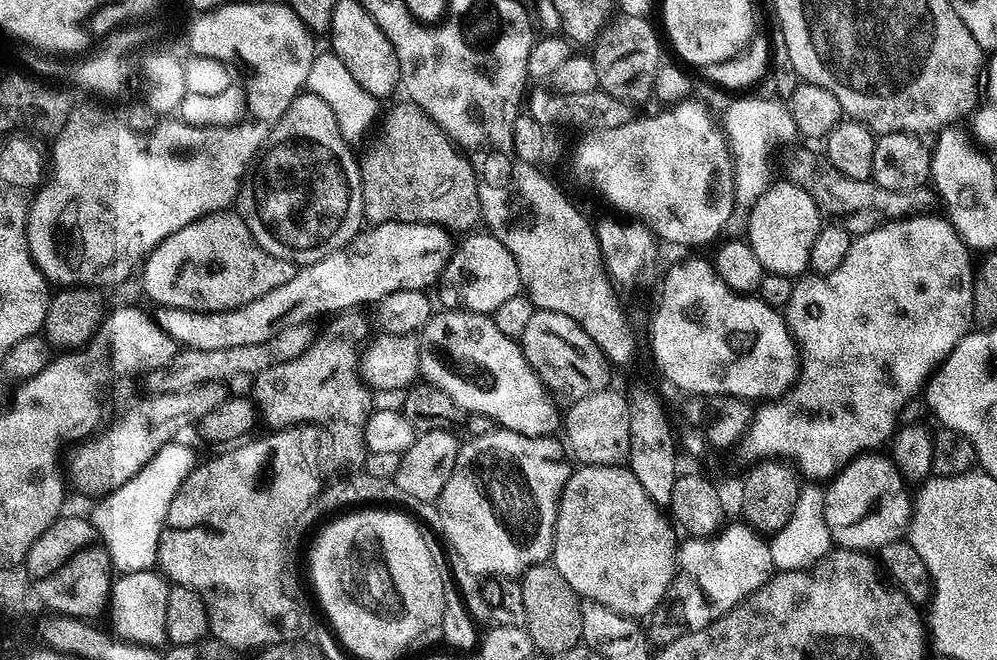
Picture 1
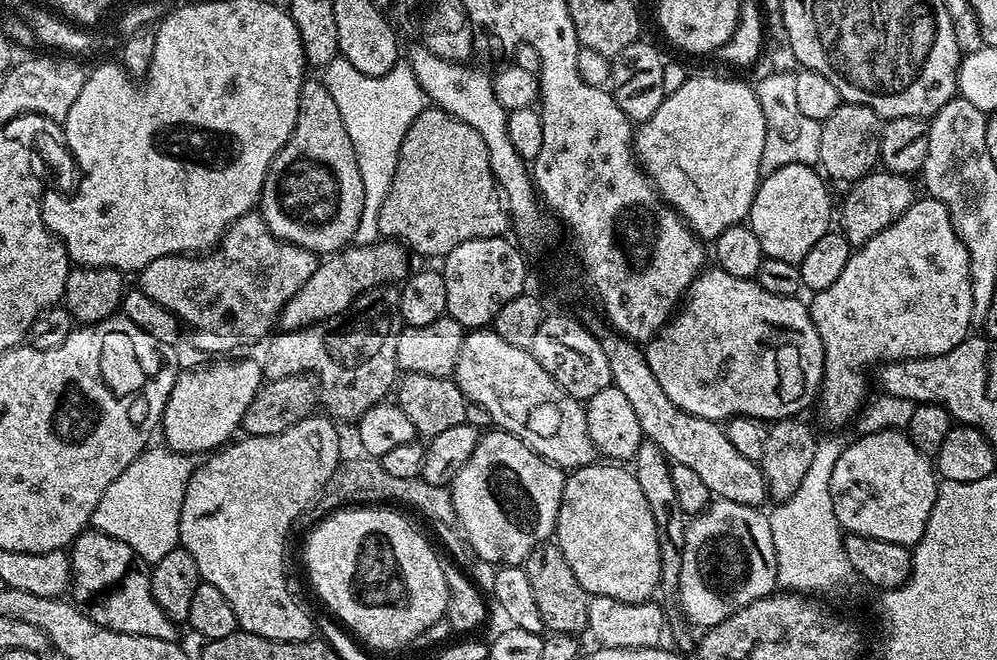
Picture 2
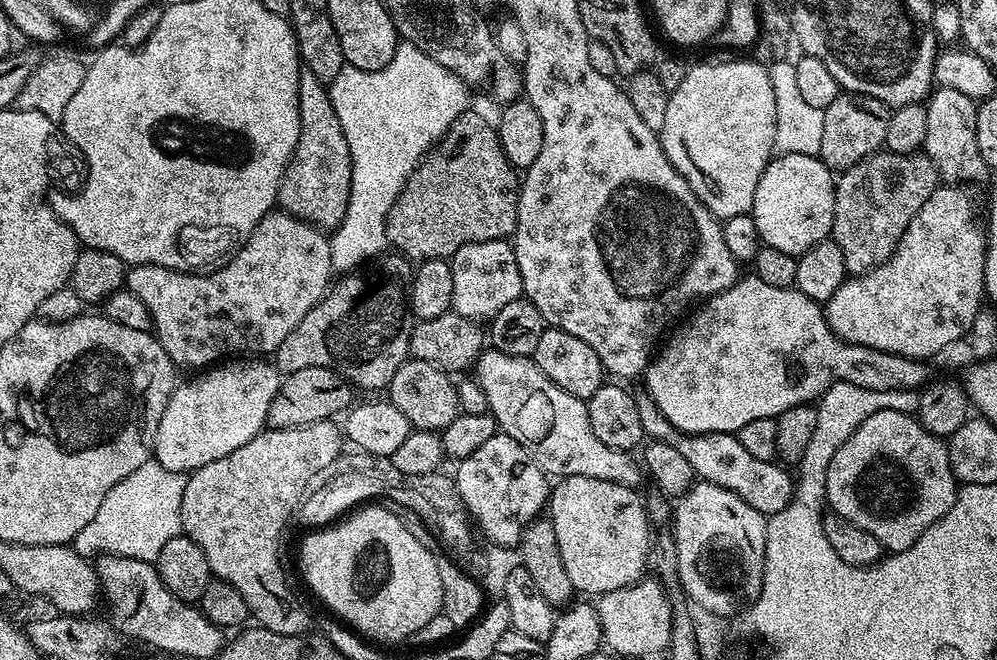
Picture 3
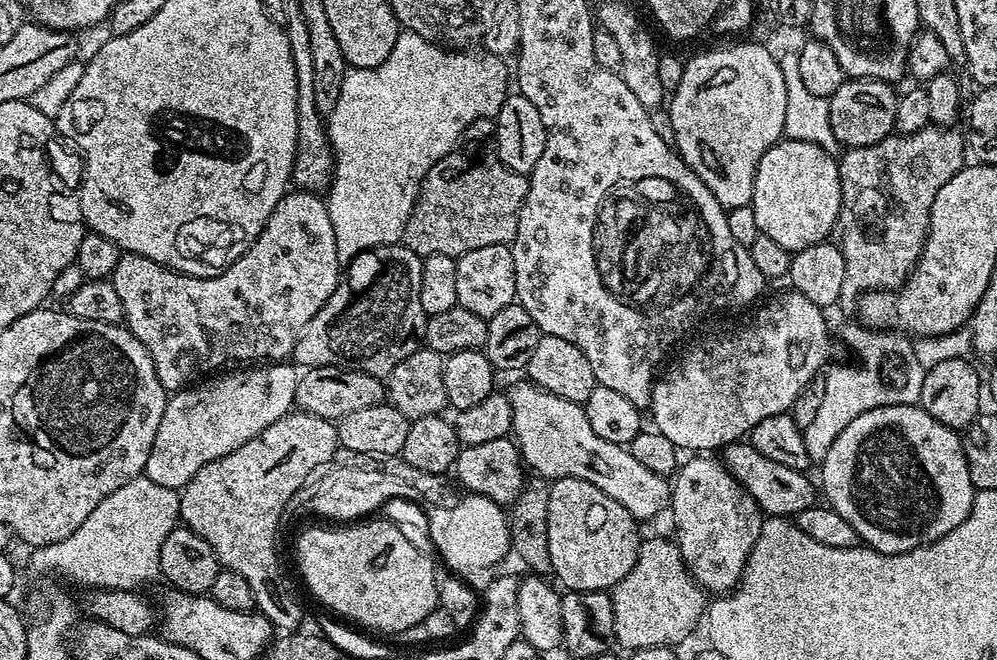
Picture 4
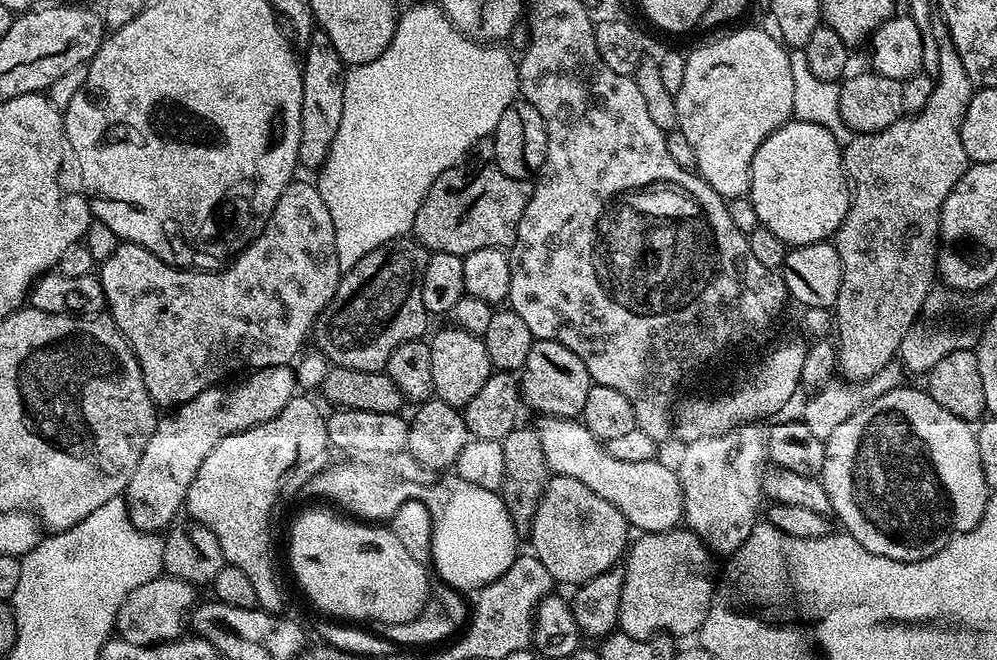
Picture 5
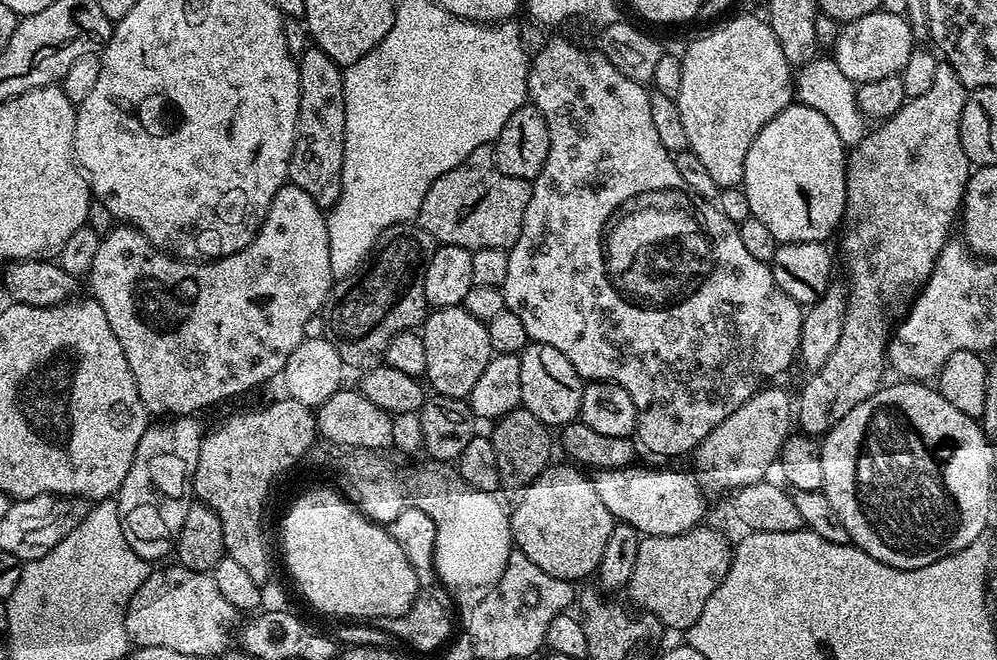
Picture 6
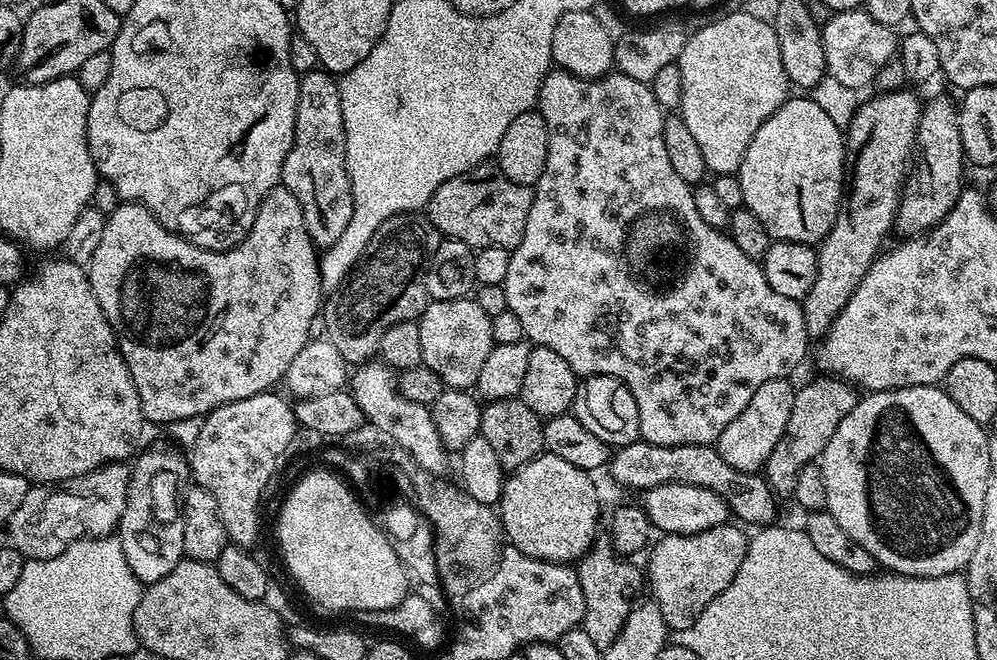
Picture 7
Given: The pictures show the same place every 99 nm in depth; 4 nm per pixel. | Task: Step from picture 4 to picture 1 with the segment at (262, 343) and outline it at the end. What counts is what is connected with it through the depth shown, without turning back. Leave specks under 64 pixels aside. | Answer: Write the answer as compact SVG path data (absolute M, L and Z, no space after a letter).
M236 210L211 212L201 220L187 224L182 230L166 237L148 256L142 268L143 291L144 288L148 291L150 299L160 300L156 302L163 302L172 308L189 308L195 312L226 312L242 308L254 302L256 298L270 294L270 290L274 290L276 286L282 286L282 282L290 279L294 264L283 260L280 256L275 256L272 252L267 252L256 241L256 236L251 230L253 231L249 221Z

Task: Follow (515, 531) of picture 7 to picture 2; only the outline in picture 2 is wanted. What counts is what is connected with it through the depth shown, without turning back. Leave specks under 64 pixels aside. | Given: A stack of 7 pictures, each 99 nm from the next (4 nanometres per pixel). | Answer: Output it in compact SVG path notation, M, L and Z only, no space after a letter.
M593 462L565 475L554 543L589 596L605 596L618 602L642 604L651 601L660 586L658 530L654 530L650 505L642 494L642 486L638 486L635 471L628 469L627 472L624 468L627 467L616 462Z

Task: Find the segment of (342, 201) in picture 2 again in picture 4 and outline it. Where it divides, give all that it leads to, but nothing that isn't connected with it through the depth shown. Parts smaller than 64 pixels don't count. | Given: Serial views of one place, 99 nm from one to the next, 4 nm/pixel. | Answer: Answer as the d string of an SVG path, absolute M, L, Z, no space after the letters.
M296 6L289 7L288 13L290 22L286 31L298 86L298 134L291 183L305 192L324 194L332 187L332 169L336 166L336 160L332 157L332 143L328 137L325 117L314 106L314 61L310 55L310 34L306 31L306 18L302 18L300 9Z

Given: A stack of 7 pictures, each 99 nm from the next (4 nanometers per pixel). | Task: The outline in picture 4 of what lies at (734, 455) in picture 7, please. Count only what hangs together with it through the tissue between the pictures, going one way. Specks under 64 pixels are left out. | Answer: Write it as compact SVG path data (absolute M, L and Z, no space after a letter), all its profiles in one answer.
M696 454L688 459L692 460L686 461L685 464L683 461L679 465L670 484L670 513L672 512L673 526L680 531L680 553L690 574L700 583L705 593L727 594L742 578L744 567L750 558L750 550L754 550L754 542L760 533L762 513L756 499L732 477L731 472L719 459L708 454Z

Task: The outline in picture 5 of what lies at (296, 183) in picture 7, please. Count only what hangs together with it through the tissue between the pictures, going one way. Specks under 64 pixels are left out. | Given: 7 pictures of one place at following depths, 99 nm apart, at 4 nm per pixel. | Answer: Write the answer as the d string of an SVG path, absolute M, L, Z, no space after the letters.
M319 30L313 31L312 40L302 52L302 122L300 123L300 145L298 164L301 169L324 167L342 122L342 98L344 97L344 59L334 50L330 38Z

